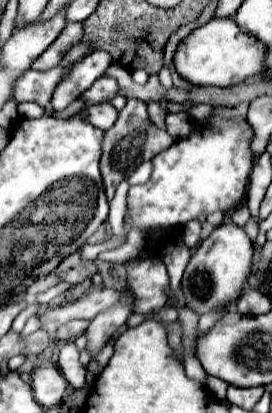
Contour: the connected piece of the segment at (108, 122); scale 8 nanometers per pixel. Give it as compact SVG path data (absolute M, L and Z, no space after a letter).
M101 103L101 105L89 107L89 111L85 111L83 115L85 115L85 119L89 119L91 125L99 127L101 131L109 131L119 117L117 109L111 103Z

